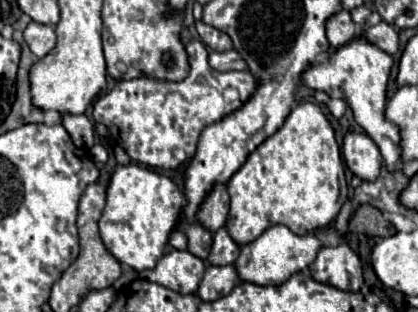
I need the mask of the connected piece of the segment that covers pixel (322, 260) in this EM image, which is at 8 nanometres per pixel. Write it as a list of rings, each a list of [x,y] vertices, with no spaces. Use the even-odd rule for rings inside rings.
[[[348,244],[322,246],[316,260],[310,264],[310,274],[322,284],[346,292],[358,292],[364,284],[360,258]]]

